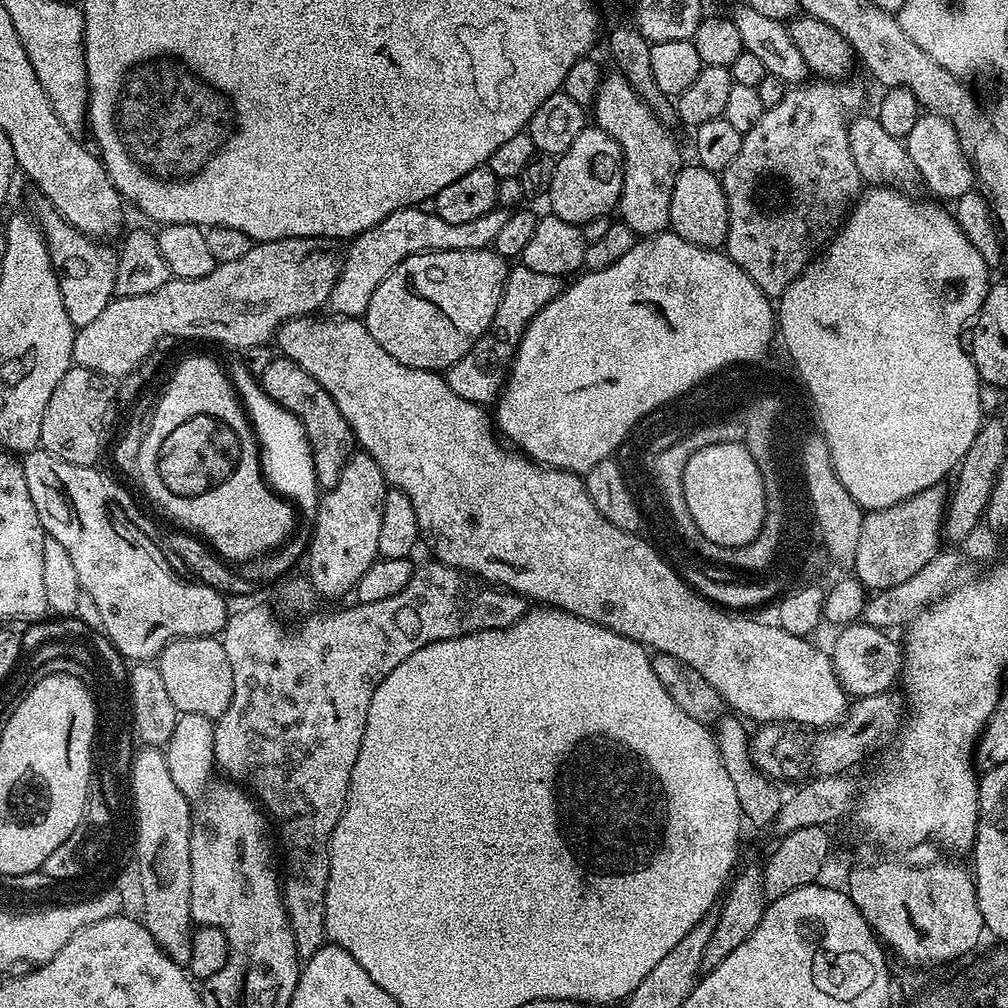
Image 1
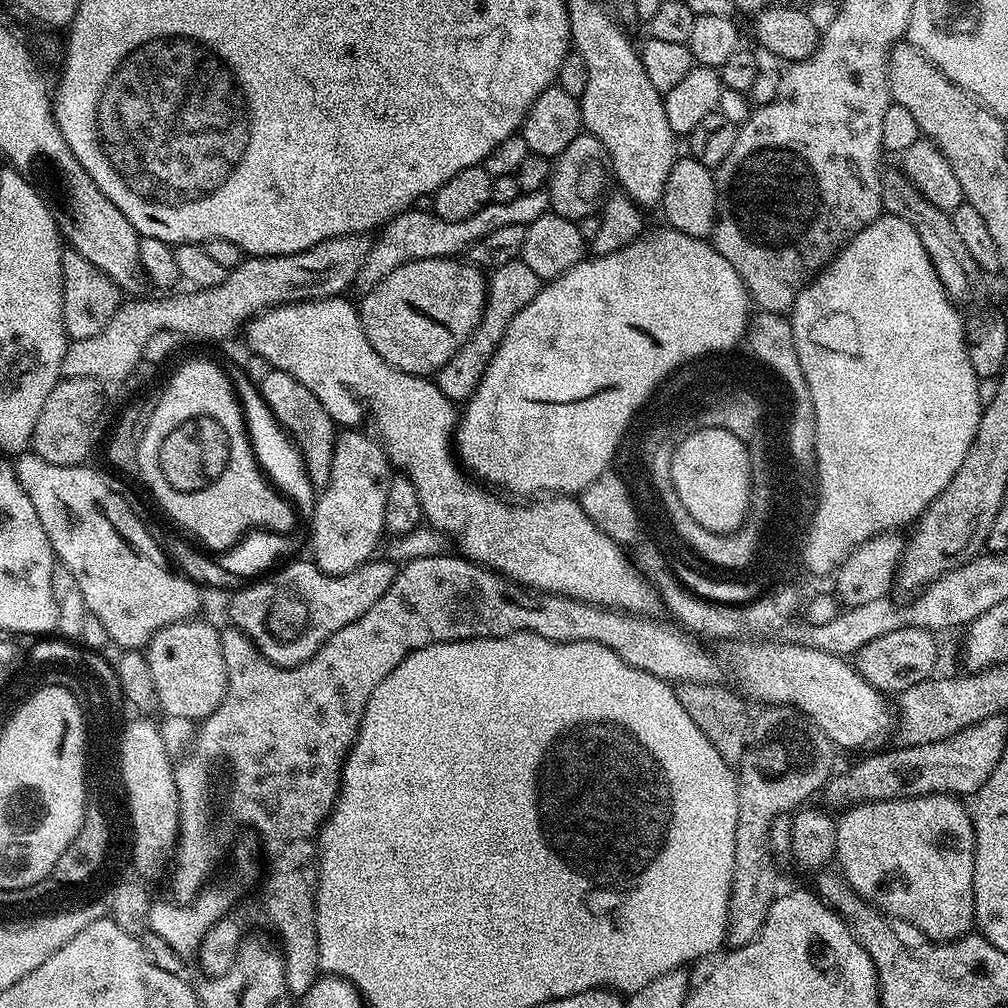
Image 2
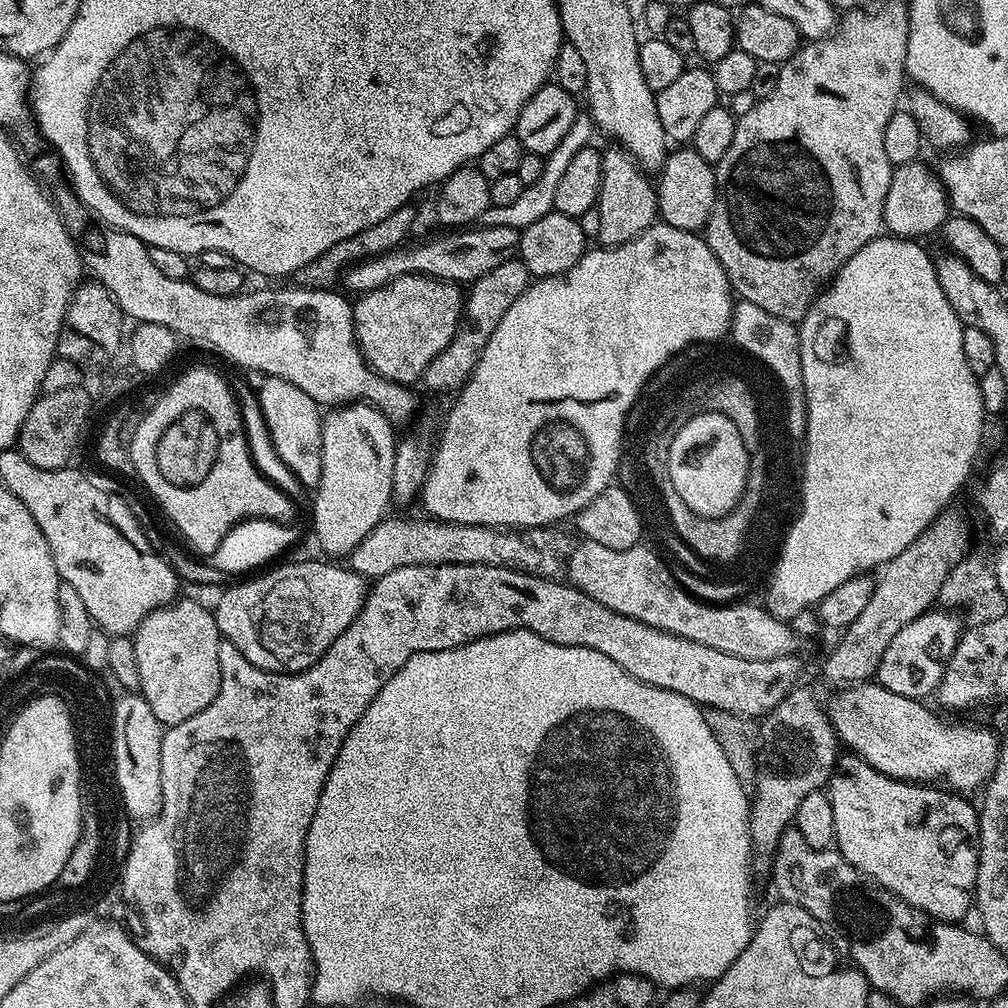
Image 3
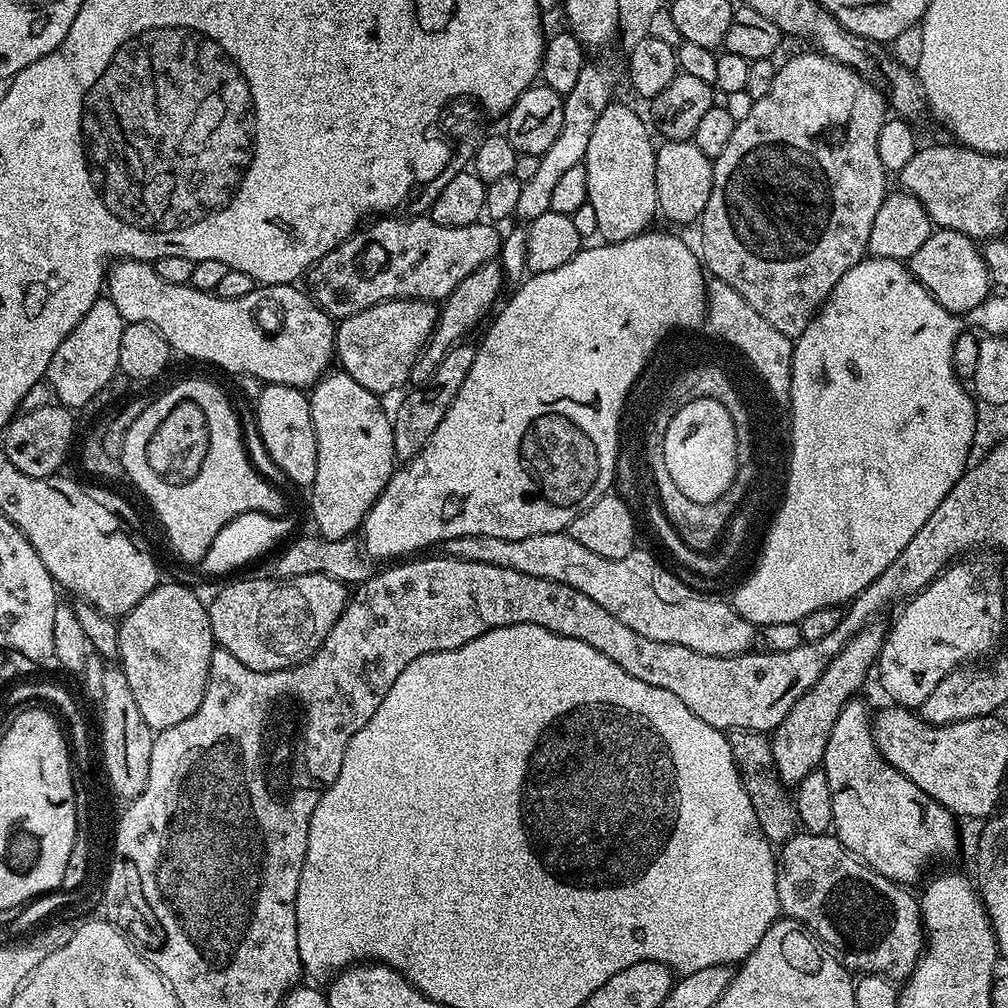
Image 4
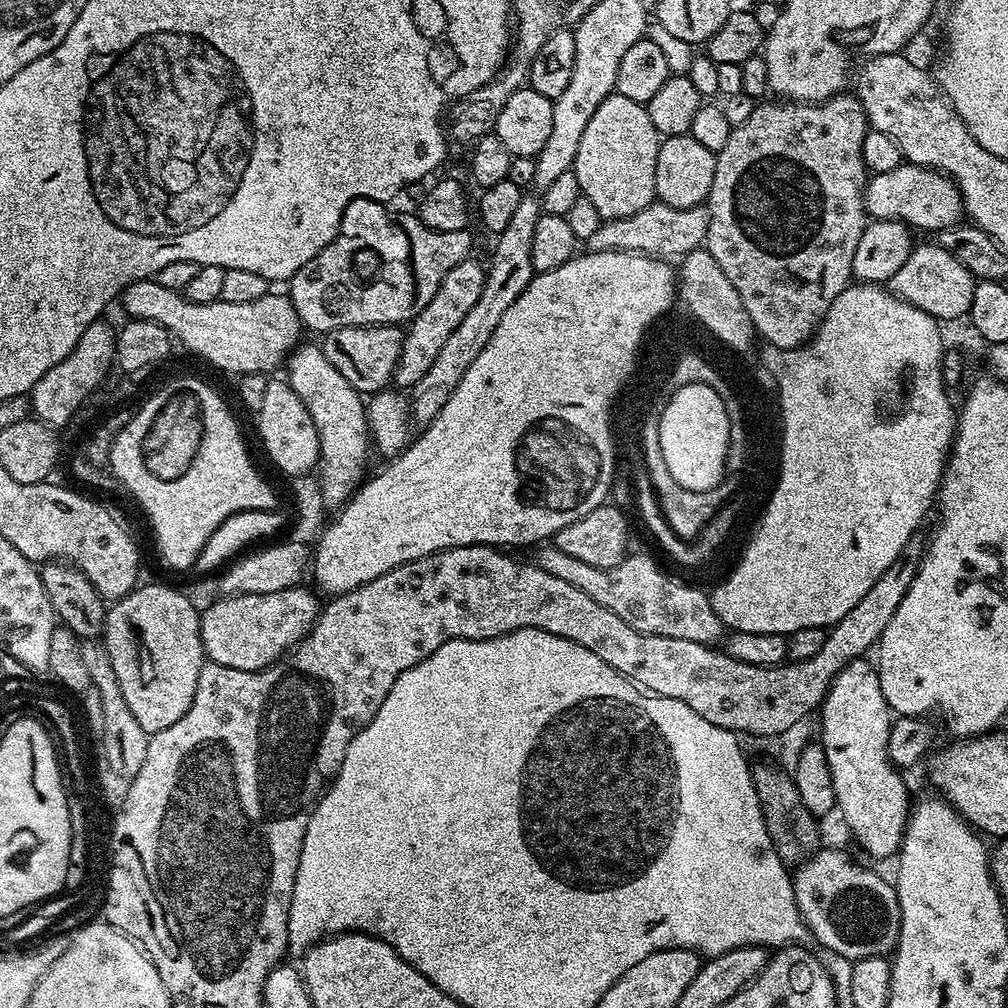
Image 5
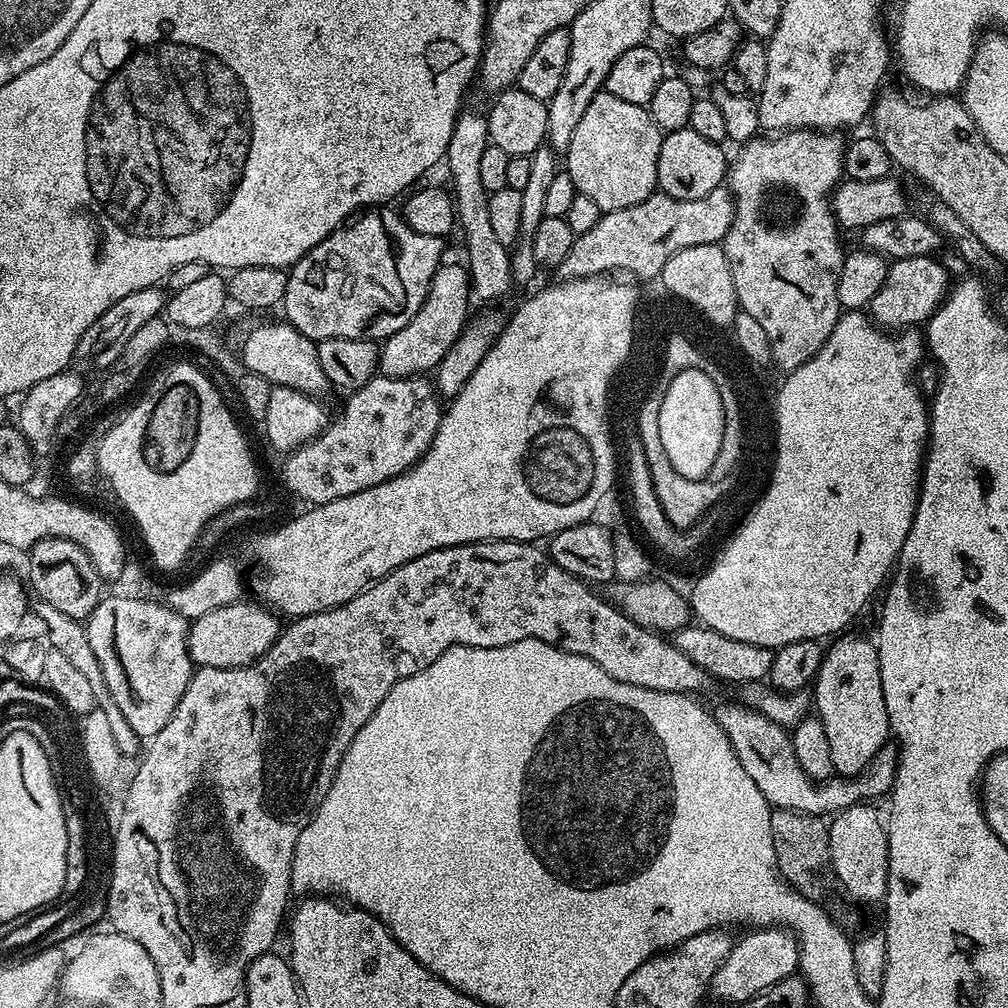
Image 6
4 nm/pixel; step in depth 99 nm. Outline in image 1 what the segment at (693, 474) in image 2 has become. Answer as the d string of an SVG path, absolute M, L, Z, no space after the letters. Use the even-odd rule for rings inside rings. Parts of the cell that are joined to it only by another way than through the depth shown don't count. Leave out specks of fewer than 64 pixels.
M742 442L702 446L686 462L682 486L690 518L707 540L718 546L740 547L758 538L767 510L766 494L762 474Z

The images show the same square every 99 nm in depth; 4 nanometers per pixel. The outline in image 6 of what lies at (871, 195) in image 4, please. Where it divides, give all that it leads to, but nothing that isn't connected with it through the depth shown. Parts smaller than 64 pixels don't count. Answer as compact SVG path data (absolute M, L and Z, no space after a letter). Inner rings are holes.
M793 130L781 132L773 135L768 140L753 138L745 143L736 160L731 161L726 177L726 187L732 194L732 199L736 201L736 217L730 226L730 230L724 236L722 247L726 254L726 262L730 262L730 278L734 278L734 290L736 291L736 303L739 311L750 314L763 327L763 331L770 340L770 350L772 351L772 364L781 368L781 373L787 374L794 371L802 362L810 362L818 350L830 338L834 326L840 321L841 306L838 298L838 278L842 274L842 266L846 255L846 248L840 245L840 235L842 229L836 223L836 216L832 213L832 194L837 185L841 183L844 176L844 149L846 147L845 137L840 134L825 134L815 130Z

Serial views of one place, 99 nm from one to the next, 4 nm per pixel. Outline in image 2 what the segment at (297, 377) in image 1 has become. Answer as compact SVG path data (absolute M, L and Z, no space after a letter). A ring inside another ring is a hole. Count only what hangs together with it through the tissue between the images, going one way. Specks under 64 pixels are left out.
M273 368L270 374L266 374L266 378L259 380L258 387L274 418L299 448L305 472L313 487L322 490L330 482L330 466L334 462L334 446L338 435L336 421L330 418L330 414L326 414L322 402L318 402L318 398L314 398L314 394L310 394L310 390L298 382L298 378L282 370Z

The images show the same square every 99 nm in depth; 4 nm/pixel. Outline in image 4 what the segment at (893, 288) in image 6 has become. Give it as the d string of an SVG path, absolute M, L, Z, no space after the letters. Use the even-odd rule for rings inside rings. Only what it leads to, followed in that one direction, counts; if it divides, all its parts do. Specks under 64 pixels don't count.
M936 228L930 234L930 238L926 238L926 242L922 242L920 249L914 250L914 254L907 261L907 266L908 271L911 272L914 279L918 281L945 310L953 314L967 314L974 310L979 303L989 297L994 288L984 257L978 251L977 241L971 240L969 236L962 234L958 230Z

